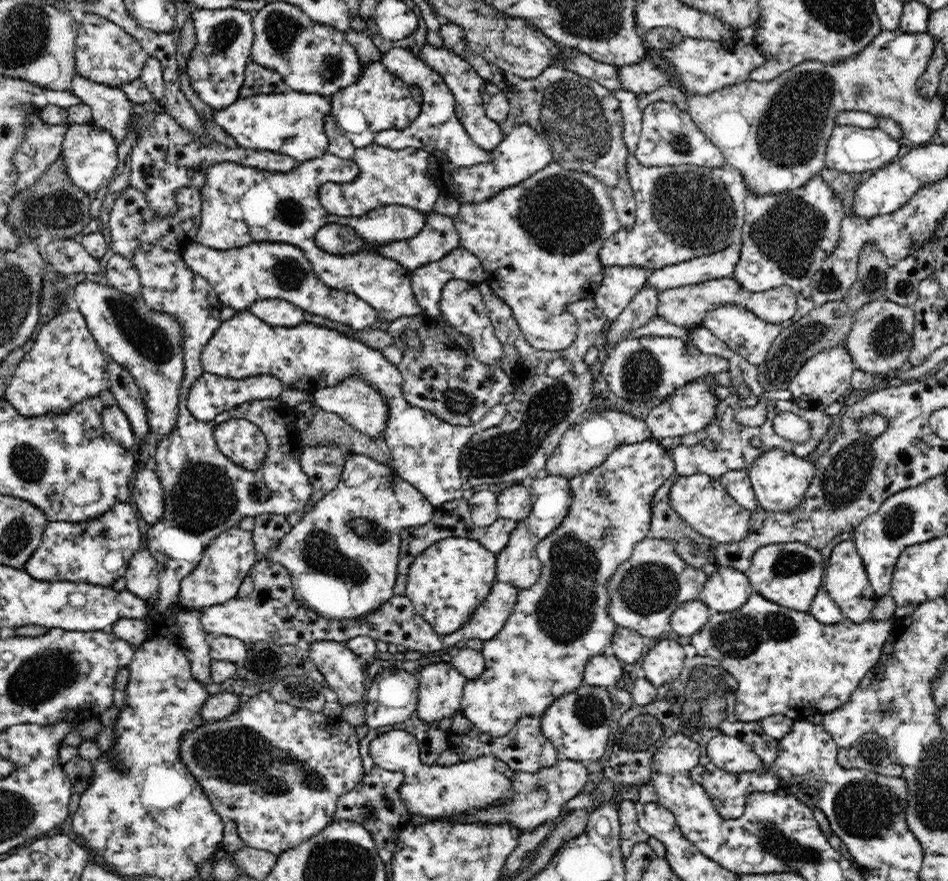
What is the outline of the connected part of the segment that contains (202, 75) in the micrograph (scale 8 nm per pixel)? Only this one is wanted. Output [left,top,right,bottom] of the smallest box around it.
[187,9,254,111]

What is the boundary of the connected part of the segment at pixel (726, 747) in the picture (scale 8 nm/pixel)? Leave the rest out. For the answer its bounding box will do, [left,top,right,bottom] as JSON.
[706,736,762,774]

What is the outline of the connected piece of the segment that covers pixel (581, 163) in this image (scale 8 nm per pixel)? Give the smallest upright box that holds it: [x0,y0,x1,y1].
[437,22,637,232]

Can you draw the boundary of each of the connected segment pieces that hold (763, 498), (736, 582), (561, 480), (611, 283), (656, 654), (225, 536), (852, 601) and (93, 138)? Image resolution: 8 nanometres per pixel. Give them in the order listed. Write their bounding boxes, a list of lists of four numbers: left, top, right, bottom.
[[746,448,815,510],[697,566,753,612],[527,473,573,540],[593,266,648,320],[642,639,684,688],[179,526,256,610],[825,538,878,624],[60,123,118,194]]

